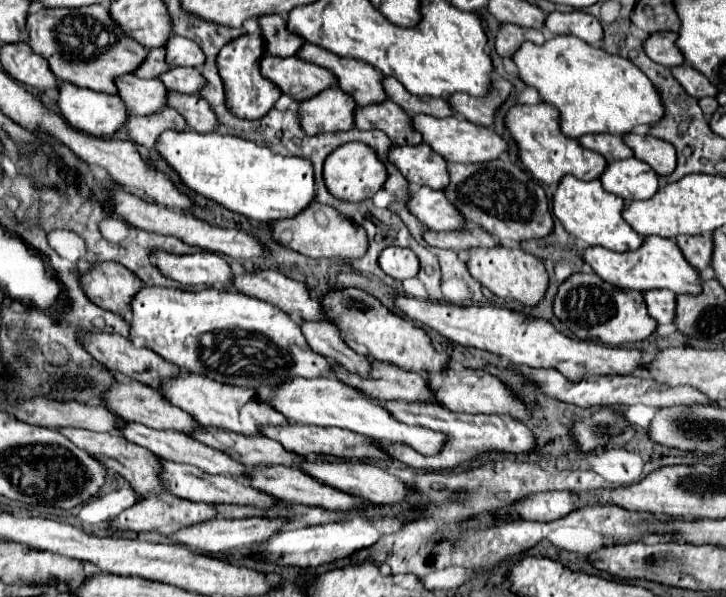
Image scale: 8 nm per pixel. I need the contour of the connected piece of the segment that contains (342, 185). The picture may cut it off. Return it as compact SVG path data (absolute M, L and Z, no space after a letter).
M346 143L340 145L338 149L334 149L324 163L324 181L328 191L344 201L364 201L374 197L374 193L378 189L384 187L386 183L386 165L380 161L378 153L374 153L374 149L370 149L366 143Z

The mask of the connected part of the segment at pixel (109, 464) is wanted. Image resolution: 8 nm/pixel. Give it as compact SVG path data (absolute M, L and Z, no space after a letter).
M62 427L58 431L64 437L68 437L76 447L84 449L90 457L94 457L102 467L122 475L140 495L148 495L152 491L160 491L162 489L162 481L158 477L158 459L148 449L132 445L130 441L122 439L122 435L94 433L94 431L86 431L86 429L74 429L74 427Z

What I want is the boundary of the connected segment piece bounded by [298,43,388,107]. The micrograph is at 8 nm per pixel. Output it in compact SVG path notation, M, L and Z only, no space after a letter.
M304 43L298 57L330 69L338 77L342 91L352 95L360 107L372 105L372 103L378 105L388 99L386 91L382 91L384 75L364 61L350 59L350 57L338 57L312 43Z

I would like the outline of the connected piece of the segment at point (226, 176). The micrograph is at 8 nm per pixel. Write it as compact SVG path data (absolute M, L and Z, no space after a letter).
M162 133L156 151L172 165L182 181L196 193L224 205L230 211L256 221L278 221L296 217L316 199L312 161L280 155L270 147L256 145L232 135L218 133Z

